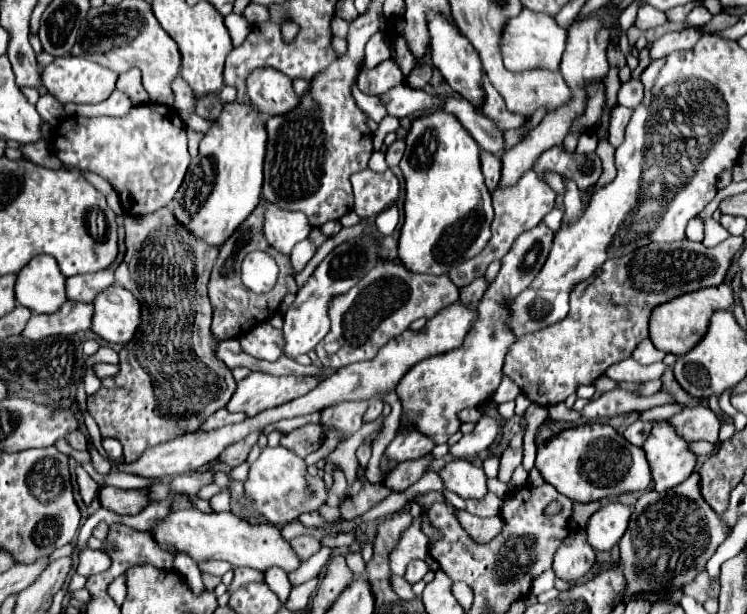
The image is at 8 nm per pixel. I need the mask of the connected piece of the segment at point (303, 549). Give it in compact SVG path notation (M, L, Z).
M295 537L289 543L301 561L307 561L311 555L315 555L319 551L319 541L313 537Z

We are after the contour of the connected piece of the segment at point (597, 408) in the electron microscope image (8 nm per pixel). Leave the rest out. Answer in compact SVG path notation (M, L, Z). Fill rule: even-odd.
M615 389L611 393L603 393L599 399L593 399L581 413L587 421L601 417L617 417L629 411L645 411L663 403L671 403L673 397L669 393L655 393L651 397L641 397L623 389Z

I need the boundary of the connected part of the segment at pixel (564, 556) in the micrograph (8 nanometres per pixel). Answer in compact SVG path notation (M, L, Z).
M581 529L569 533L563 539L553 559L553 571L561 579L579 581L589 573L593 563L595 563L595 549L587 541L587 533Z

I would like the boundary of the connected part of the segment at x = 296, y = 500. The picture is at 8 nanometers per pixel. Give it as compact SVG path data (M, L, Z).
M279 445L265 447L259 459L251 465L249 477L245 481L245 493L253 501L255 509L273 525L287 525L301 513L317 511L321 505L325 505L329 489L319 475L307 473L307 465L301 457Z

